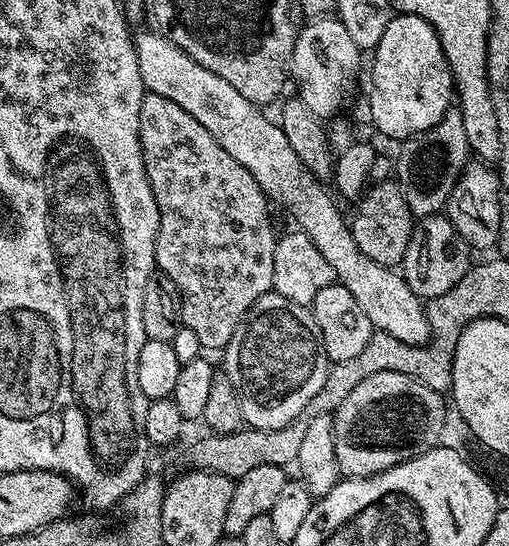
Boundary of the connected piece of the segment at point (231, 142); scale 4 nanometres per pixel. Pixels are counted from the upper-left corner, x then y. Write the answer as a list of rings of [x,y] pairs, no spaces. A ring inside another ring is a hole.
[[[153,33],[137,35],[134,43],[140,76],[147,91],[172,100],[172,104],[180,104],[192,120],[208,128],[216,144],[220,144],[236,164],[248,168],[267,199],[275,207],[283,206],[298,221],[297,229],[320,248],[324,260],[332,264],[337,285],[352,292],[356,304],[360,304],[377,333],[396,336],[396,340],[404,340],[404,344],[425,346],[430,340],[430,325],[423,299],[408,288],[397,269],[368,260],[368,256],[356,248],[347,215],[342,215],[341,208],[334,203],[335,195],[329,189],[326,191],[322,187],[325,185],[310,173],[300,156],[292,152],[292,144],[288,144],[288,136],[284,136],[281,125],[275,119],[273,122],[259,103],[240,96],[228,80],[220,80],[216,72],[208,72],[208,68],[196,64],[188,52],[172,44],[165,34]]]

